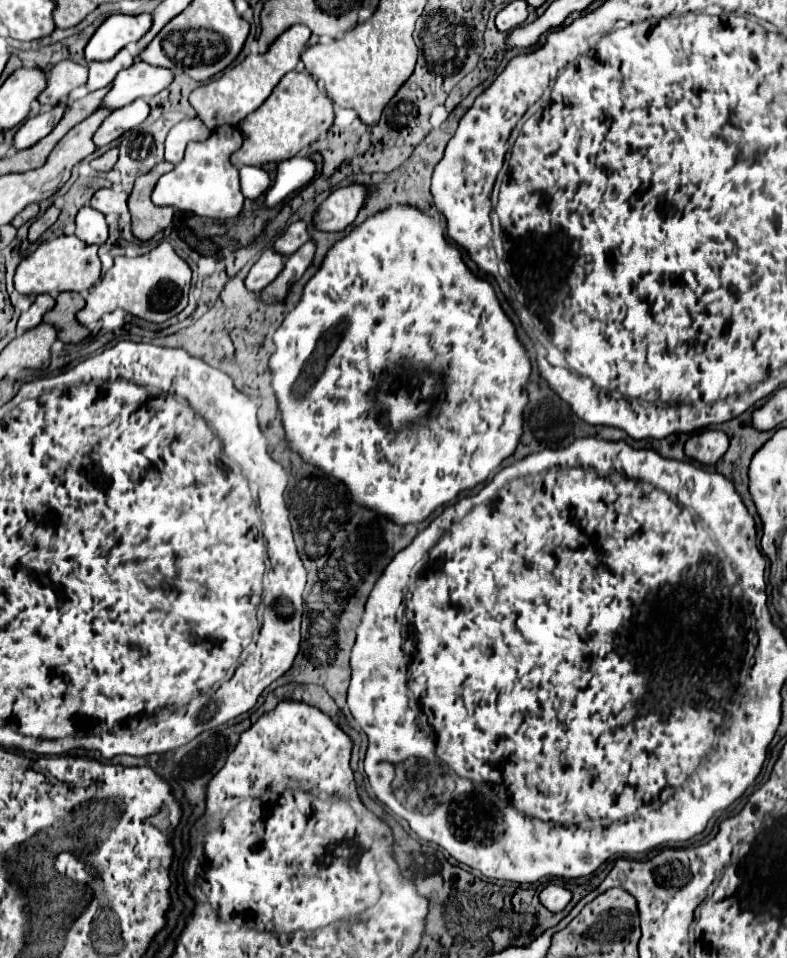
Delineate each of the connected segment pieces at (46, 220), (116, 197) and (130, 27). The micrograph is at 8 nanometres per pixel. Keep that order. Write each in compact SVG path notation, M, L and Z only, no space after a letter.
M51 206L43 216L39 216L29 228L29 242L35 242L57 220L57 216L59 216L59 208L57 206Z
M103 188L93 194L91 206L103 214L125 214L127 212L127 194L115 192L111 188Z
M113 14L93 34L85 48L87 62L111 60L119 50L139 42L151 28L151 14Z

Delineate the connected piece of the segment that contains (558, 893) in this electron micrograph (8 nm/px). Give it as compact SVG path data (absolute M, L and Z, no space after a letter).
M549 884L541 894L539 894L539 900L541 904L551 910L551 912L561 912L569 900L571 900L571 892L563 886L555 886L555 884Z

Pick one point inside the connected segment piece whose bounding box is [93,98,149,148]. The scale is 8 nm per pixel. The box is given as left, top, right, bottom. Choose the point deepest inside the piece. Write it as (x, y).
(116, 123)

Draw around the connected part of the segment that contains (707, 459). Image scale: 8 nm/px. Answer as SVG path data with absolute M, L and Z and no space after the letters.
M703 430L685 442L685 454L701 464L715 464L729 448L729 438L721 430Z

